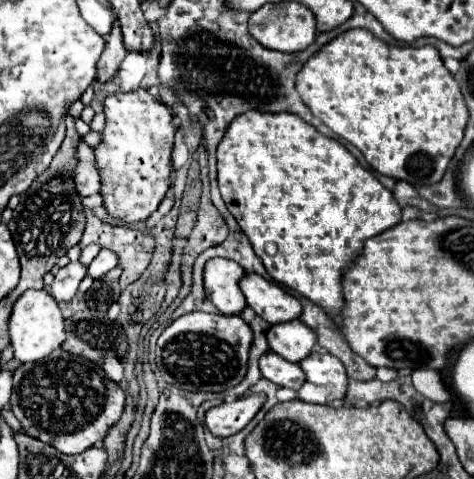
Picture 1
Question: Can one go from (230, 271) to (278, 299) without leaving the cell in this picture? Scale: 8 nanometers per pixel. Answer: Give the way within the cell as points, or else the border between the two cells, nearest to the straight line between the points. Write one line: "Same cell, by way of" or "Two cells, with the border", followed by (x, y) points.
Two cells, with the border (246, 272), (243, 275), (243, 277), (239, 279), (239, 287), (241, 288), (243, 295), (245, 296), (247, 306)

